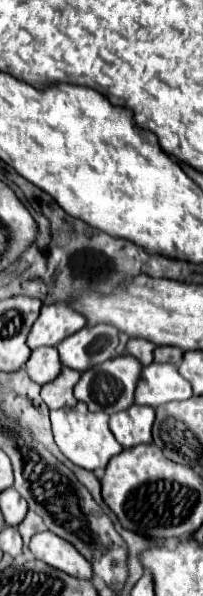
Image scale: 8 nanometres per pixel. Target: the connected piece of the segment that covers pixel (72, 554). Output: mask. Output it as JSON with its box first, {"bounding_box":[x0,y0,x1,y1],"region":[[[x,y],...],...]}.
{"bounding_box":[29,531,93,579],"region":[[[51,531],[37,533],[31,539],[29,549],[35,555],[35,559],[39,559],[59,571],[65,571],[67,575],[73,575],[77,579],[93,577],[93,567],[89,567],[89,561],[71,543],[53,535]]]}

